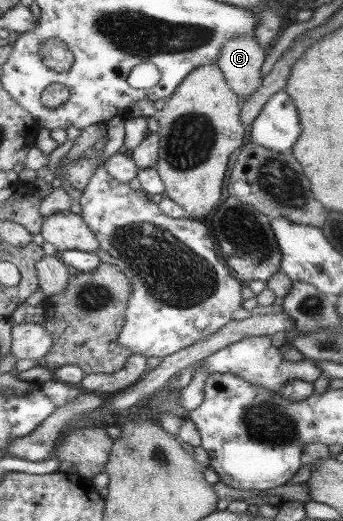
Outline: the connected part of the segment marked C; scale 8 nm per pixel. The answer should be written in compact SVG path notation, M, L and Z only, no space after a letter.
M252 33L232 35L220 45L215 63L228 86L237 94L240 104L261 83L260 66L266 52Z

